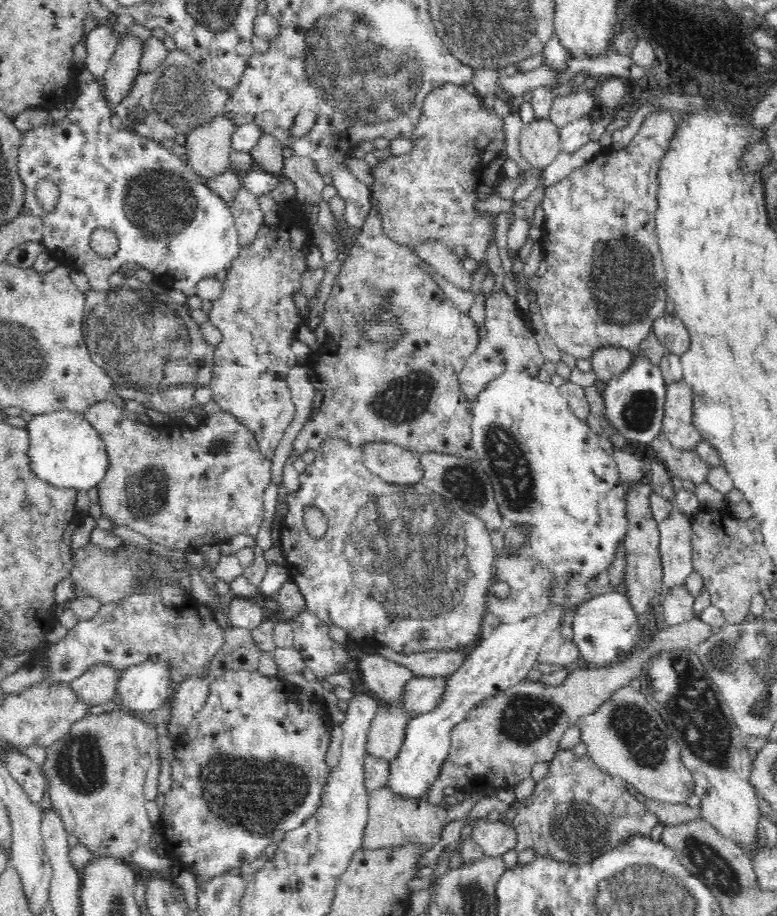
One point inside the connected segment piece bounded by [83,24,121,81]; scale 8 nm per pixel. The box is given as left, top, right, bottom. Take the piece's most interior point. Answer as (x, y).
(102, 42)

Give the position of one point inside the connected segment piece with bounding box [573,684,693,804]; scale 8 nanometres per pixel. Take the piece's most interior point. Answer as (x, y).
(626, 737)

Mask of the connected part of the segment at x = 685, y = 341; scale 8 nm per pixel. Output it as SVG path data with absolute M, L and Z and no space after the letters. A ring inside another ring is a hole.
M675 314L656 317L651 331L663 348L672 354L681 355L689 347L689 332Z

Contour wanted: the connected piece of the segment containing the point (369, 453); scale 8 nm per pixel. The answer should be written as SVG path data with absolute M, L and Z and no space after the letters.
M369 444L363 452L363 462L368 470L393 485L418 485L424 478L420 456L408 453L394 444Z

